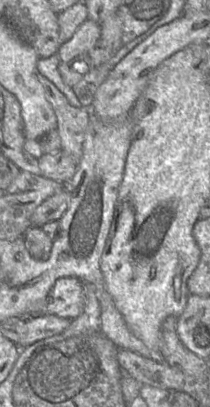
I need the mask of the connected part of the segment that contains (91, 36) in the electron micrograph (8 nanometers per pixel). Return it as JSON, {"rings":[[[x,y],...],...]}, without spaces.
{"rings":[[[87,19],[68,41],[60,45],[57,52],[60,61],[72,64],[78,58],[78,62],[73,63],[73,68],[86,74],[90,69],[88,53],[97,46],[100,36],[101,24]]]}

